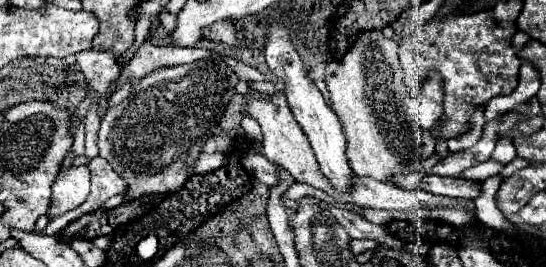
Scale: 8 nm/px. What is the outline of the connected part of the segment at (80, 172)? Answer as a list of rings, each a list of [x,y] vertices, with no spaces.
[[[71,166],[57,174],[53,182],[53,200],[47,218],[53,220],[71,208],[77,208],[89,196],[89,170],[87,166]]]

